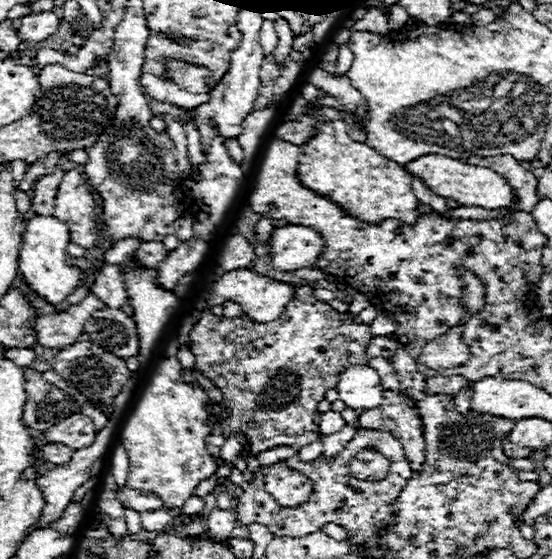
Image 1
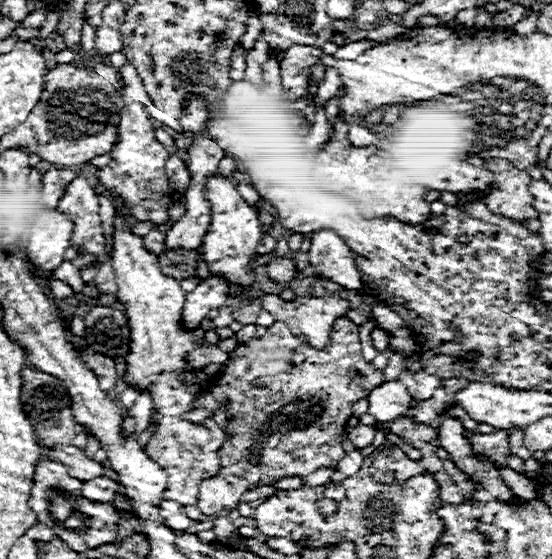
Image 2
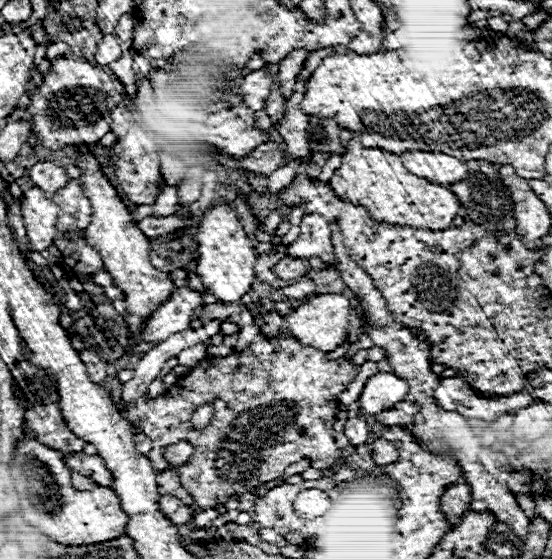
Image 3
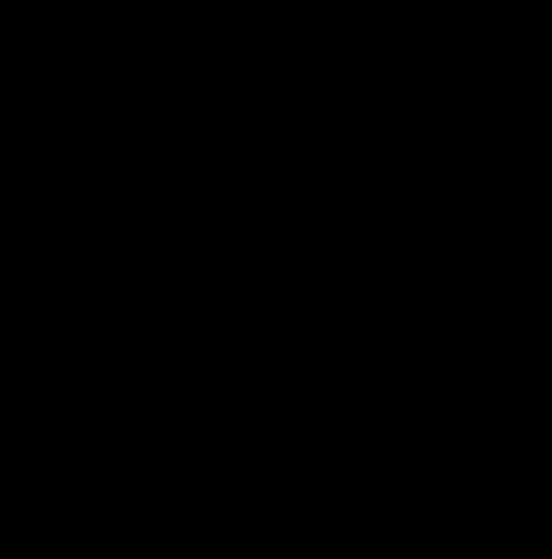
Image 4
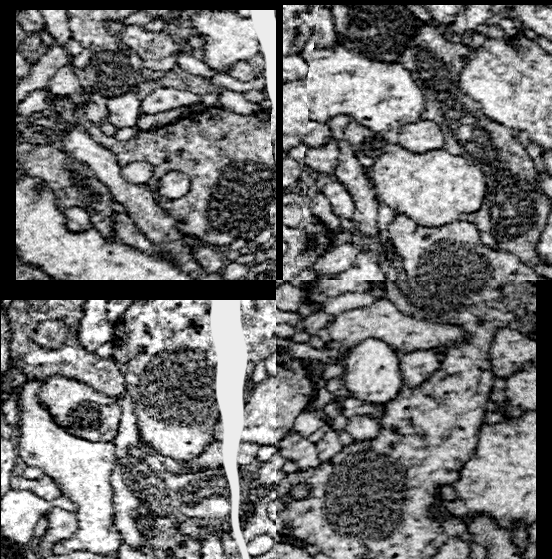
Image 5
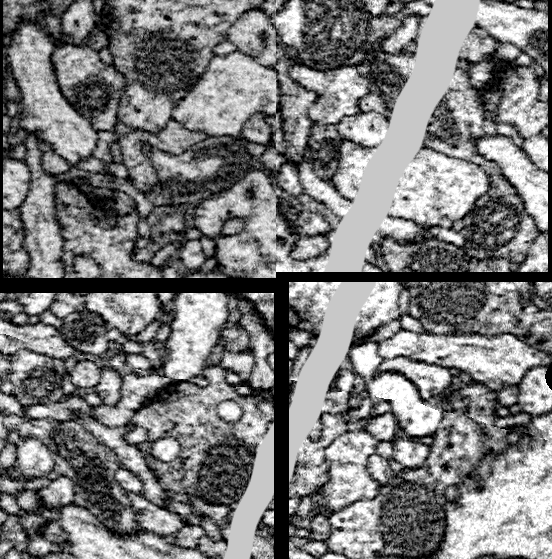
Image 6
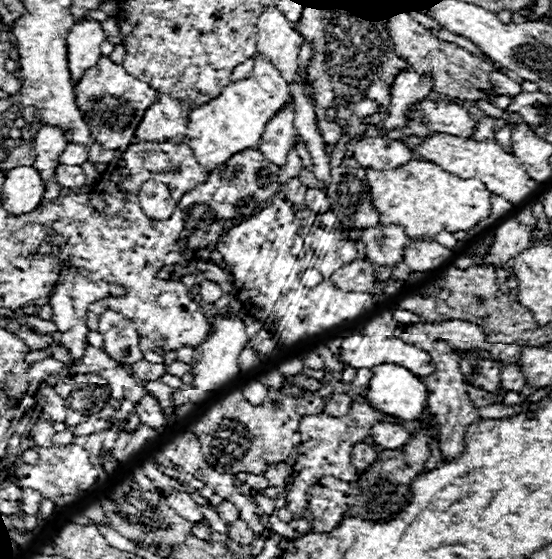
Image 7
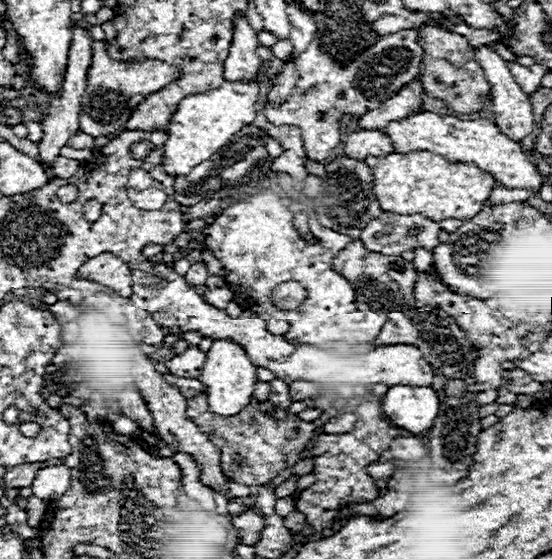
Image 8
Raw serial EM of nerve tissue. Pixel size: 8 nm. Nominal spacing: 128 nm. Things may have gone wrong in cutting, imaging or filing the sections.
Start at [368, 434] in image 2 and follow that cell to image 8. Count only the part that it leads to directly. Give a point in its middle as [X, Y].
[411, 450]

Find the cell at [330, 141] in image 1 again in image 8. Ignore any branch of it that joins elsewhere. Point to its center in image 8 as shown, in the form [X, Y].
[419, 183]

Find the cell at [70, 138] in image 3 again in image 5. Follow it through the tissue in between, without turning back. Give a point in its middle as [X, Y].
[85, 413]

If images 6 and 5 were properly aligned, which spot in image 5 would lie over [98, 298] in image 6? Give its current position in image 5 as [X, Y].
[127, 38]

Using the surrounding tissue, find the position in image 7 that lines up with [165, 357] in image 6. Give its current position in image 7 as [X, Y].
[193, 370]

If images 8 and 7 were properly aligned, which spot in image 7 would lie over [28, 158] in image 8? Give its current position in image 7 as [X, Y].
[32, 164]

